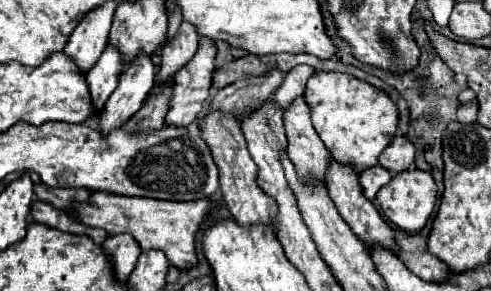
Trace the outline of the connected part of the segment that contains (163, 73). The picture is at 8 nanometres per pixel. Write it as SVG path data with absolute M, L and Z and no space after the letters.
M183 21L179 27L179 33L163 49L163 63L157 69L155 81L163 83L169 77L173 77L177 73L177 69L183 67L183 63L187 63L195 55L197 41L199 41L197 29L191 23Z

